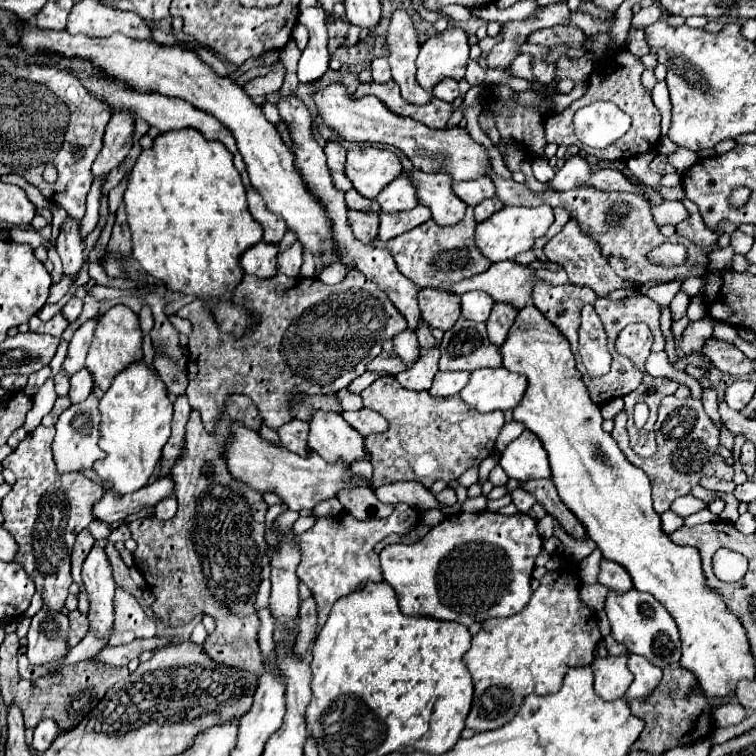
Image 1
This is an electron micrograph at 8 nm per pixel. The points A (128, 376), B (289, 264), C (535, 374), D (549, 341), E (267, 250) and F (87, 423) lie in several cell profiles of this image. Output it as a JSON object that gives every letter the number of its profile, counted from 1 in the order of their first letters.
{"A":1,"B":2,"C":3,"D":3,"E":4,"F":5}

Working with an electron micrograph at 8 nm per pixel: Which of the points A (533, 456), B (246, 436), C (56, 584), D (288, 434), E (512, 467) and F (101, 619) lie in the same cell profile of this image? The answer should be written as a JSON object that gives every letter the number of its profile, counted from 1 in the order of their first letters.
{"A":1,"B":2,"C":3,"D":4,"E":1,"F":5}

